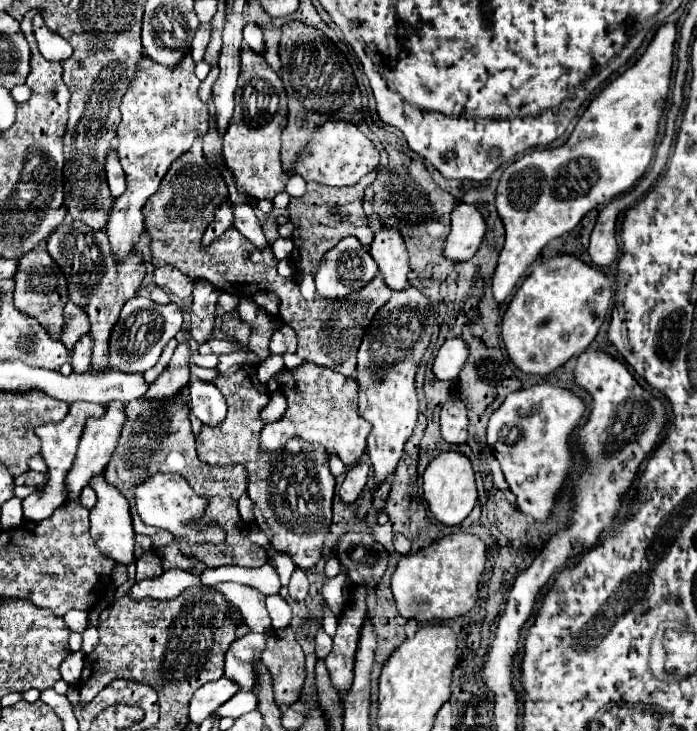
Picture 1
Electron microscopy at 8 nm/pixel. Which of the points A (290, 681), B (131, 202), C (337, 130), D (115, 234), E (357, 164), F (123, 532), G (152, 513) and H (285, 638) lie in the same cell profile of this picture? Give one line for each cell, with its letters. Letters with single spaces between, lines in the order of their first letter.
A H
B D
C E
F
G

